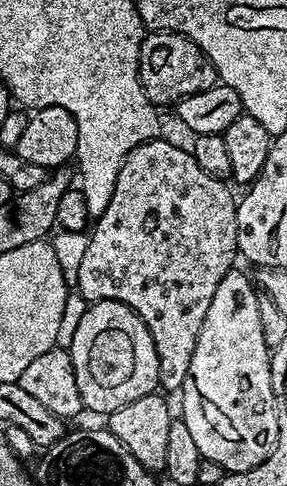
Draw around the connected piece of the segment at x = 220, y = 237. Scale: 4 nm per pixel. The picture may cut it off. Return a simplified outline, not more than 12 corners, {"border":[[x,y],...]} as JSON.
{"border":[[187,147],[122,162],[74,269],[146,322],[179,393],[238,260],[238,200]]}

